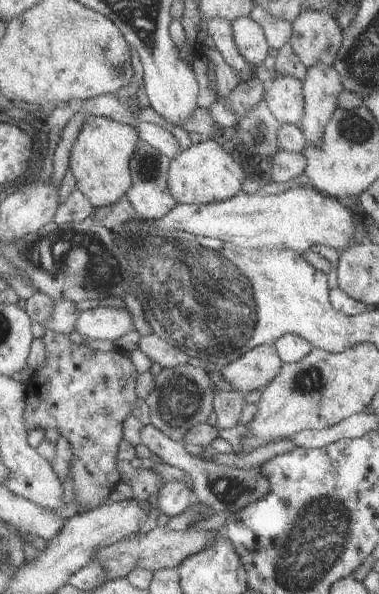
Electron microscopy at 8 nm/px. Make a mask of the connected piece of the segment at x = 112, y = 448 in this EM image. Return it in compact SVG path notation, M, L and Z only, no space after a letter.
M44 329L41 339L46 348L47 364L35 371L34 380L27 388L24 414L27 429L30 434L37 429L45 431L56 428L60 436L71 443L76 456L73 457L73 471L70 477L74 484L77 506L85 505L89 510L98 509L105 506L107 501L113 501L113 493L117 493L117 484L121 481L118 461L123 458L123 421L133 414L140 399L136 388L141 374L135 369L131 356L119 348L103 352L84 344L75 345L68 334L56 333L51 329Z

